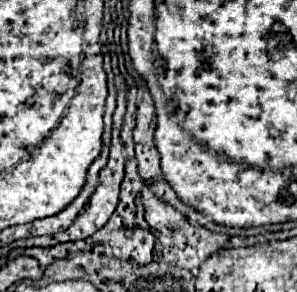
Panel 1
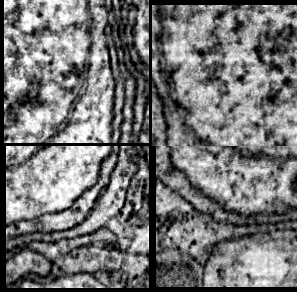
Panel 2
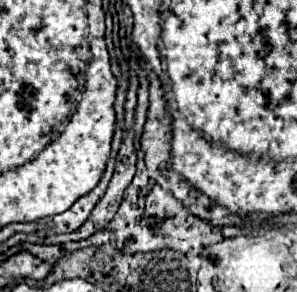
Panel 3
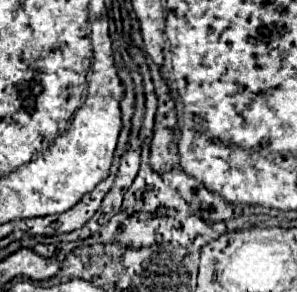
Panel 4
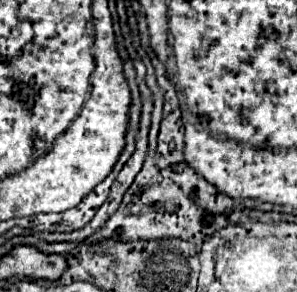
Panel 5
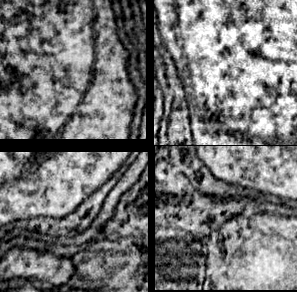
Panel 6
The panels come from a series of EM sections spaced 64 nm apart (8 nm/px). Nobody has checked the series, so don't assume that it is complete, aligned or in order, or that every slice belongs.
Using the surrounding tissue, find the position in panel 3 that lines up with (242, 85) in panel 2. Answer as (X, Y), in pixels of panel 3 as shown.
(239, 80)

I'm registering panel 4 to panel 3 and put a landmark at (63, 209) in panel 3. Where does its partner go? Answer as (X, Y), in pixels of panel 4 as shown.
(63, 209)

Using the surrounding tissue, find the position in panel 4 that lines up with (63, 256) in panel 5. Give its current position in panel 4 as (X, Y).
(63, 256)

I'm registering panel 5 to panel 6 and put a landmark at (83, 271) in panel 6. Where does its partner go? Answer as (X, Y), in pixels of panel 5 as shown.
(84, 266)

